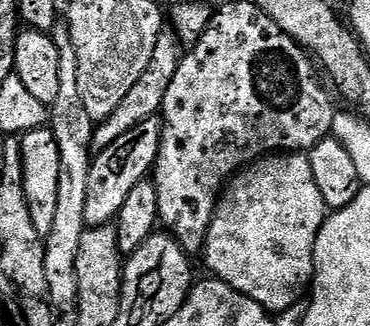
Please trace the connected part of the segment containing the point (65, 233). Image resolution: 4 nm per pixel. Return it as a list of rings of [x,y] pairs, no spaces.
[[[58,21],[52,29],[53,41],[59,49],[59,91],[55,102],[49,106],[49,127],[59,142],[60,180],[59,203],[55,210],[54,225],[45,237],[44,262],[46,263],[47,298],[55,308],[70,307],[78,296],[78,275],[75,274],[75,261],[78,258],[79,239],[87,227],[86,198],[89,170],[92,164],[92,144],[96,121],[84,105],[83,94],[79,89],[79,62],[75,46],[70,38],[68,21]]]

